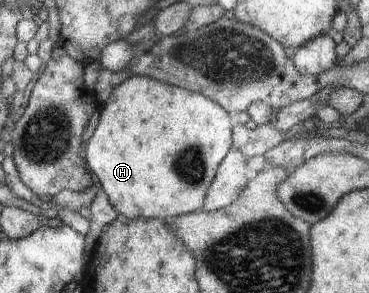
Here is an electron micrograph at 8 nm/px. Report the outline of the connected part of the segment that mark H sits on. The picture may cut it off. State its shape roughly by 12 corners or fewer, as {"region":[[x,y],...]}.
{"region":[[133,75],[87,164],[121,215],[197,211],[231,146],[206,96]]}

